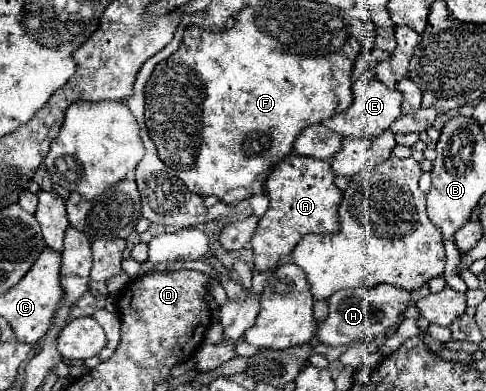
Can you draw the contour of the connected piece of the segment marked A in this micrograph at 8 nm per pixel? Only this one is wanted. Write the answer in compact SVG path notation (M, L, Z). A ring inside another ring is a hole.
M288 155L282 163L274 165L266 181L270 207L250 241L256 271L276 269L280 259L290 255L304 235L330 235L338 231L338 205L342 201L342 191L334 185L334 179L336 175L330 163L312 157Z

